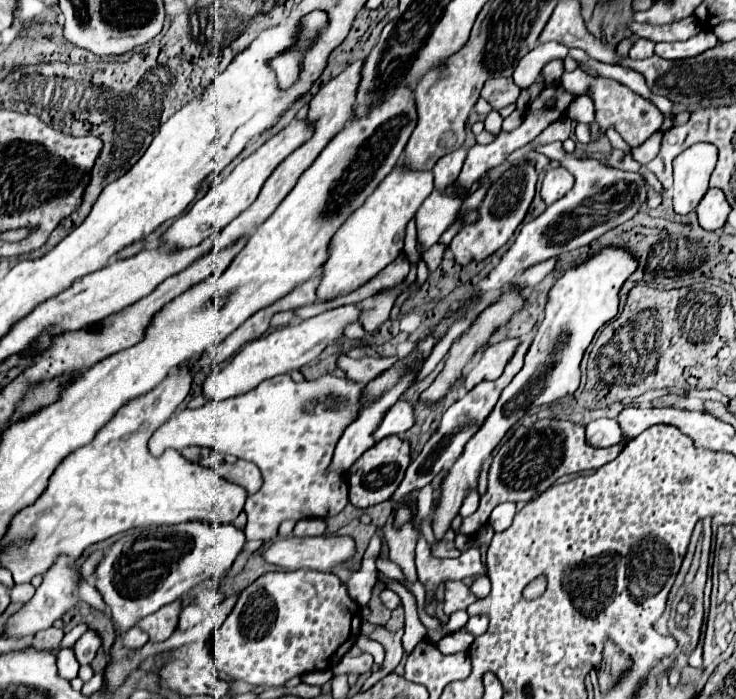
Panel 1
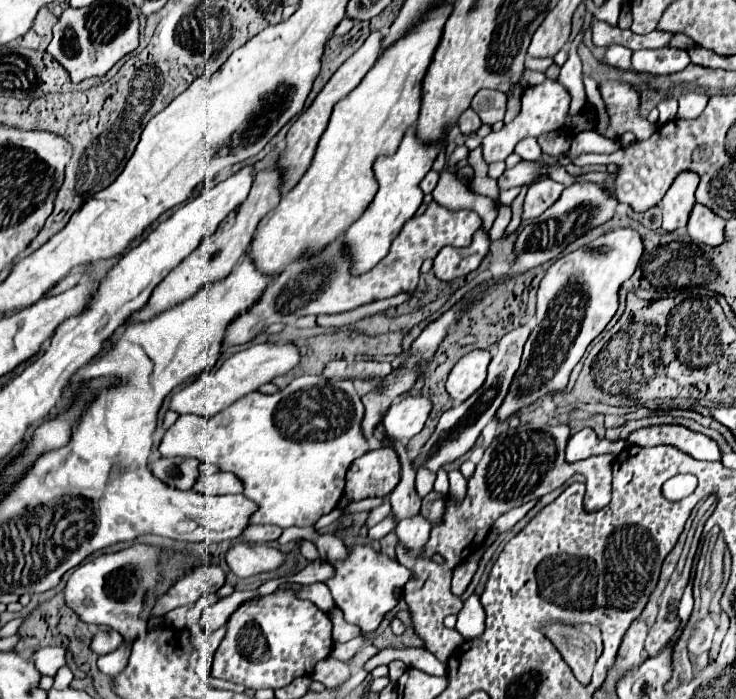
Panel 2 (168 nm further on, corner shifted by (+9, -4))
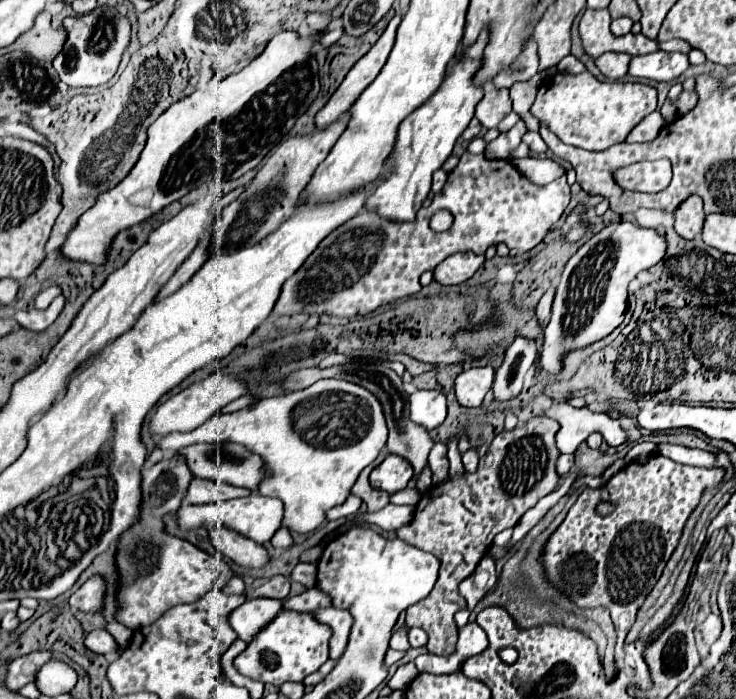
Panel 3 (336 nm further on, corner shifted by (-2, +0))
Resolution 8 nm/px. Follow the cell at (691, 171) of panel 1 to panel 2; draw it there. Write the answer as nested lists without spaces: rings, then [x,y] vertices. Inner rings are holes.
[[[680,173],[680,177],[676,177],[676,181],[668,189],[664,201],[660,203],[662,215],[664,215],[664,223],[662,223],[664,231],[670,233],[680,227],[686,227],[688,215],[696,203],[694,201],[696,185],[698,185],[696,173]]]

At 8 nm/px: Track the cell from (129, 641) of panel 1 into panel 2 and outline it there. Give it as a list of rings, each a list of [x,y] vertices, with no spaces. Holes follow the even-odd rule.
[[[98,631],[94,633],[92,641],[90,641],[90,651],[94,651],[96,655],[106,655],[110,651],[114,651],[118,645],[122,643],[122,637],[120,633],[116,631]]]

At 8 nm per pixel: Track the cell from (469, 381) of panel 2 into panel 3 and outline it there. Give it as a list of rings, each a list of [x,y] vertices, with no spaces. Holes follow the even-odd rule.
[[[483,365],[483,367],[471,367],[463,371],[455,379],[455,391],[457,391],[457,401],[465,407],[479,407],[483,397],[489,393],[491,383],[493,383],[493,367]]]

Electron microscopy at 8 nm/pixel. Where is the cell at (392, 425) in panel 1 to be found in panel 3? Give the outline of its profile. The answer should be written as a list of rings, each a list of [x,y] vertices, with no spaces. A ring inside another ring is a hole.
[[[415,391],[409,401],[409,419],[427,431],[439,427],[445,421],[447,401],[441,391]]]

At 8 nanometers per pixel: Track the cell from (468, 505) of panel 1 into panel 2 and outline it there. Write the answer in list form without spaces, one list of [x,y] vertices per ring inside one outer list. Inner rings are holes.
[[[448,471],[448,479],[450,479],[450,497],[454,497],[456,501],[460,501],[460,497],[464,497],[466,493],[466,479],[462,477],[460,471]]]

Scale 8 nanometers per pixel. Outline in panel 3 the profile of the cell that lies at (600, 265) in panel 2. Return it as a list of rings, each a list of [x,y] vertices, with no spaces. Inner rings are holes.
[[[611,223],[585,241],[565,263],[561,281],[555,291],[551,321],[543,331],[543,347],[537,355],[537,369],[555,375],[563,371],[563,357],[569,351],[589,347],[591,343],[613,333],[627,309],[629,281],[659,263],[665,257],[665,239],[653,229],[643,229],[633,223]]]

